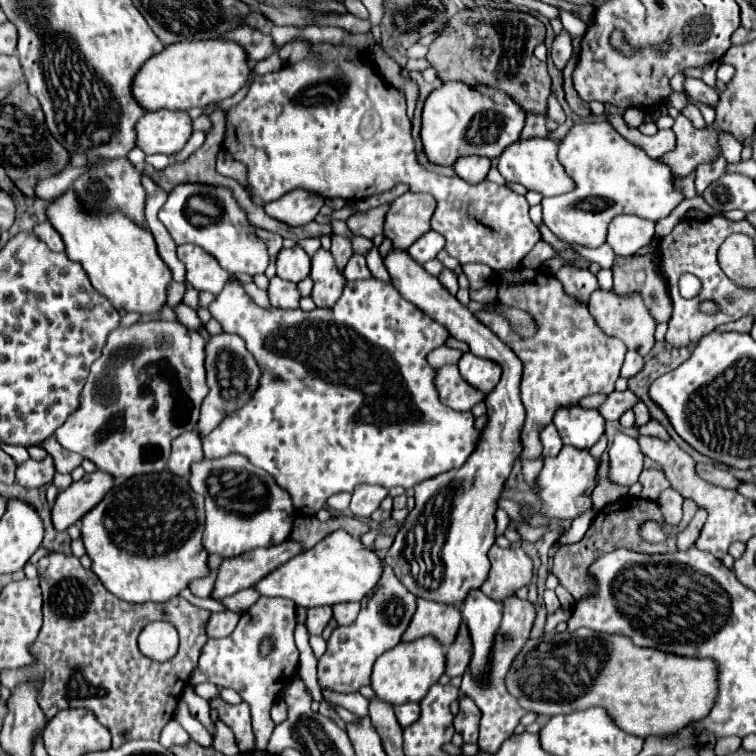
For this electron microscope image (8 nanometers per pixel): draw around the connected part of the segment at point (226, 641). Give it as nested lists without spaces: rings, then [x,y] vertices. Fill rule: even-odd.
[[[260,596],[258,602],[242,614],[236,630],[228,638],[210,638],[206,642],[198,666],[194,668],[190,678],[194,684],[212,682],[218,688],[232,688],[242,696],[244,702],[250,704],[256,750],[268,750],[268,740],[274,728],[270,706],[298,668],[298,648],[294,644],[294,612],[296,604],[292,604],[292,600]],[[266,638],[270,638],[272,650],[268,654],[262,654],[260,646]]]

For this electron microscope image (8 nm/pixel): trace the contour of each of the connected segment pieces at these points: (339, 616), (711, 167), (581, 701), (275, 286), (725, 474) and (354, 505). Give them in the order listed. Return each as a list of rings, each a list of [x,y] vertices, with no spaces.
[[[336,604],[336,606],[332,606],[332,612],[340,626],[348,626],[356,620],[356,616],[360,612],[360,604]]]
[[[720,156],[720,160],[716,160],[716,162],[712,162],[712,164],[702,164],[702,166],[696,170],[696,192],[698,192],[698,196],[704,194],[704,190],[706,190],[712,182],[716,182],[720,176],[726,174],[726,166],[728,166],[728,162]]]
[[[580,628],[576,632],[546,634],[546,640],[528,640],[506,674],[506,688],[528,712],[556,716],[600,706],[620,730],[648,738],[676,732],[684,724],[700,720],[710,712],[716,698],[716,668],[712,660],[692,660],[684,656],[672,656],[656,648],[636,648],[626,636],[600,636],[598,632]]]
[[[274,276],[268,286],[268,296],[270,296],[270,302],[274,308],[288,308],[288,310],[298,308],[300,292],[294,282],[288,282],[288,280]]]
[[[698,464],[696,472],[700,472],[700,478],[704,478],[706,482],[728,488],[728,490],[738,490],[738,486],[742,484],[742,480],[738,480],[732,472],[720,470],[720,468],[712,466],[712,464]]]
[[[360,484],[352,492],[350,510],[352,510],[352,514],[356,518],[368,518],[380,506],[380,502],[386,496],[388,496],[388,490],[386,488],[372,486],[372,484]]]

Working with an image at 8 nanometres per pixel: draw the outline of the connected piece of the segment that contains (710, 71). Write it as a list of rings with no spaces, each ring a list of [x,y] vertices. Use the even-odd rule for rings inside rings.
[[[710,64],[710,66],[704,66],[704,68],[696,68],[696,70],[684,70],[686,76],[690,78],[700,78],[704,80],[708,86],[716,86],[716,68],[718,64]]]

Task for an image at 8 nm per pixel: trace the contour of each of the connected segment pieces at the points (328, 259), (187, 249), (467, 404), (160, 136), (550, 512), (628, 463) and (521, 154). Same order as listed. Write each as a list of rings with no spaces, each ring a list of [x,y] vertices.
[[[318,250],[312,258],[312,270],[310,278],[314,280],[312,298],[318,308],[332,308],[336,300],[340,298],[340,292],[344,288],[344,278],[336,270],[336,264],[332,260],[332,254],[326,250]]]
[[[182,244],[178,246],[178,258],[186,266],[186,282],[196,290],[218,294],[230,280],[230,274],[220,268],[218,260],[204,252],[200,246]]]
[[[446,364],[438,368],[434,384],[440,400],[458,412],[472,410],[474,404],[484,400],[482,392],[476,392],[476,388],[472,388],[466,380],[462,380],[456,364]]]
[[[146,112],[136,124],[136,146],[144,154],[176,154],[192,134],[192,120],[186,112]]]
[[[564,446],[558,456],[544,458],[544,468],[538,476],[540,498],[544,502],[544,516],[574,520],[586,508],[590,508],[590,494],[596,488],[596,470],[598,462],[588,450]]]
[[[616,434],[610,448],[610,478],[618,484],[632,486],[642,472],[644,454],[638,442],[626,434]]]
[[[532,138],[532,140],[514,142],[500,154],[498,170],[506,180],[518,182],[528,190],[540,192],[542,196],[558,196],[576,188],[574,180],[568,176],[568,172],[558,160],[558,144],[550,138]]]

